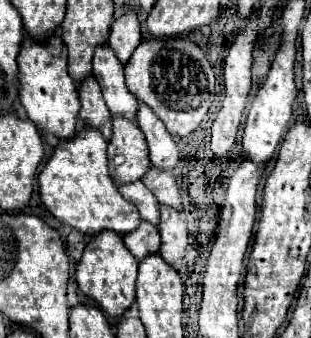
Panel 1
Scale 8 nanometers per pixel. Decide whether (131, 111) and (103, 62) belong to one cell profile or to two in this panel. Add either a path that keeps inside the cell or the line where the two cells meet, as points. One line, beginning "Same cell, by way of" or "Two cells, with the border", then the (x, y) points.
Same cell, by way of (119, 84)

